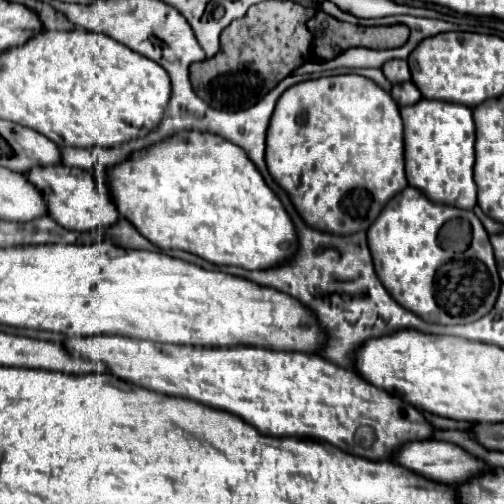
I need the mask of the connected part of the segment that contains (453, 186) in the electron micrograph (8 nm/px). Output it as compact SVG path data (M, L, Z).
M422 98L418 104L400 108L400 116L404 124L408 184L422 190L432 202L472 210L476 206L476 184L472 178L476 128L470 108Z

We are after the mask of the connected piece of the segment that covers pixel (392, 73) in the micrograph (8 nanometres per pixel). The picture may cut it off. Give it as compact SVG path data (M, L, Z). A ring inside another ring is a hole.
M388 60L388 62L382 66L382 72L384 72L384 76L386 76L392 84L408 82L408 80L410 80L410 70L408 70L406 60Z

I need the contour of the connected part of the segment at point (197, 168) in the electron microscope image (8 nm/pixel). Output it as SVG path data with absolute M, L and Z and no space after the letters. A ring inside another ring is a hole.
M182 130L152 148L144 148L144 152L136 152L132 160L124 160L116 168L104 170L102 164L96 164L94 176L98 178L100 174L104 174L108 192L120 212L124 212L124 218L160 250L186 250L212 264L234 264L246 270L272 268L296 250L294 226L284 206L266 186L246 152L220 136Z

